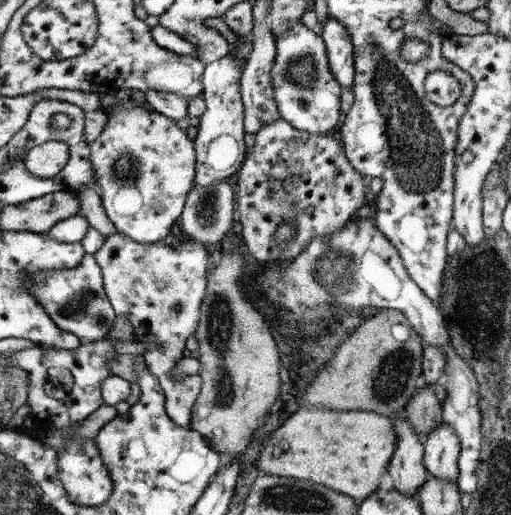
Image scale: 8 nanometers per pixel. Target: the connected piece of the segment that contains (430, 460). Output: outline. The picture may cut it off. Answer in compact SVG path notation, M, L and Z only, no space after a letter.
M443 422L423 441L423 463L429 476L457 484L463 446L452 427Z

